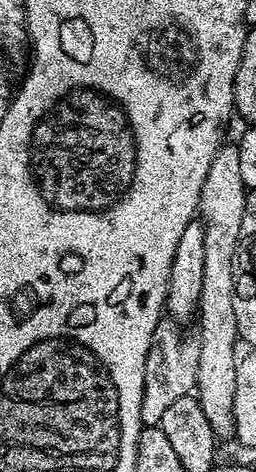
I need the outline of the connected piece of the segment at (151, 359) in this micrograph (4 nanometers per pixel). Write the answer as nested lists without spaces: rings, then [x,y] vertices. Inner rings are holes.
[[[160,320],[149,344],[149,356],[145,360],[145,384],[141,396],[141,420],[144,426],[157,426],[176,400],[195,390],[197,364],[199,363],[199,339],[183,338],[180,327],[171,320]]]

